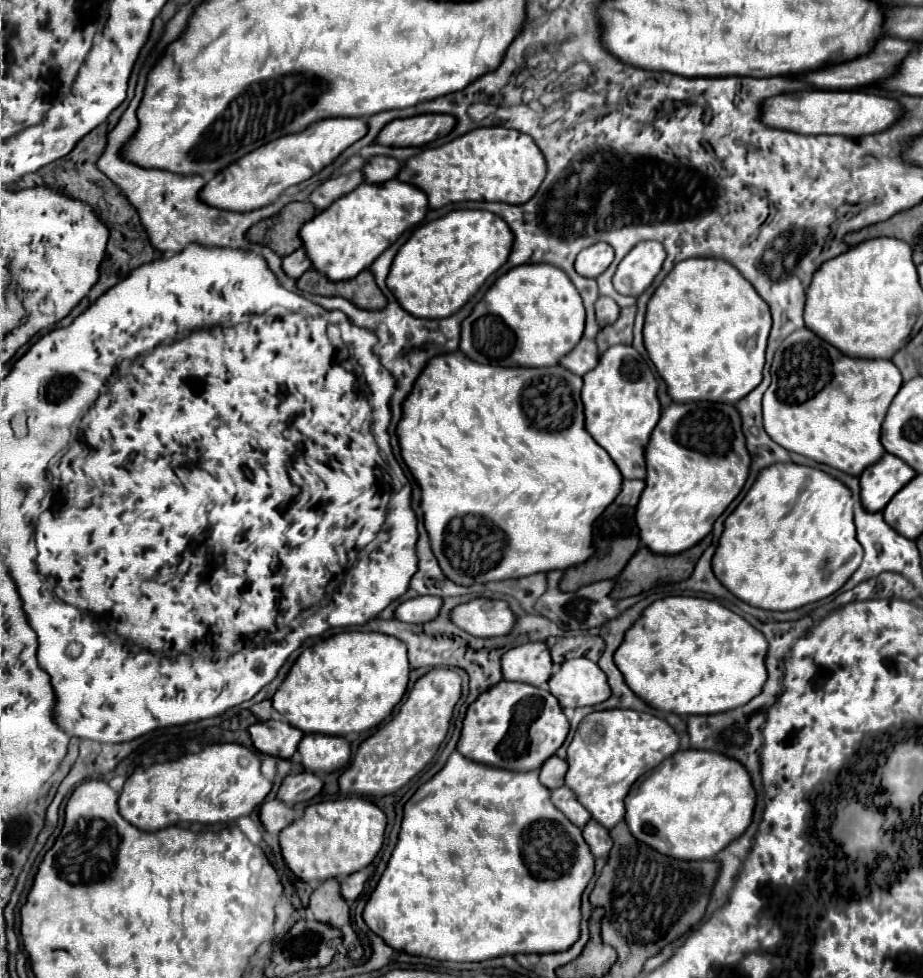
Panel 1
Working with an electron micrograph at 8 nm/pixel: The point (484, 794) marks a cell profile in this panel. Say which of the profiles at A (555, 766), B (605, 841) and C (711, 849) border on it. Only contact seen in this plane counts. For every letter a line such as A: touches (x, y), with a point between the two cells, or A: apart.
A: touches (542, 783)
B: touches (587, 844)
C: apart

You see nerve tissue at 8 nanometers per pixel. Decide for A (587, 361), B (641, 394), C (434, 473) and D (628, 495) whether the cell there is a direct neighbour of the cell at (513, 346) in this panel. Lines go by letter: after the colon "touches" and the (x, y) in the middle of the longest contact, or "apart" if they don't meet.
A: touches (569, 350)
B: apart
C: touches (503, 366)
D: apart

